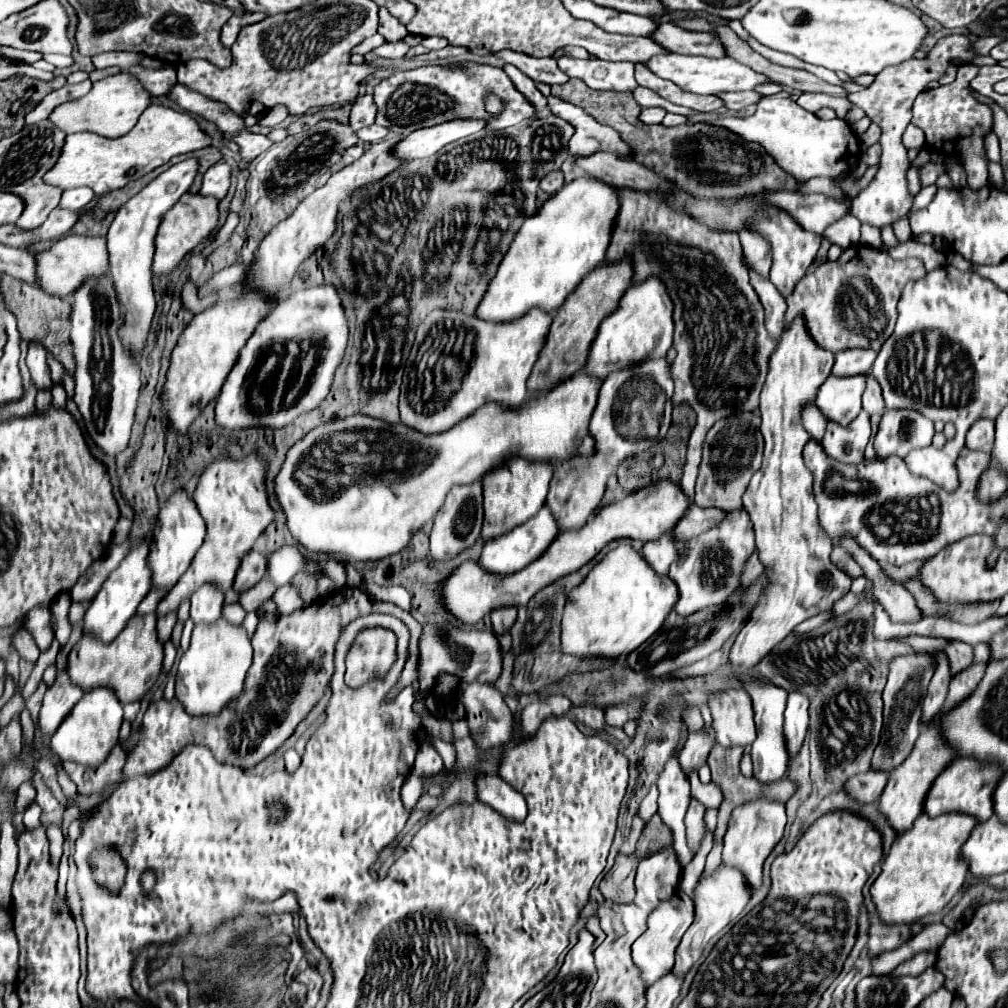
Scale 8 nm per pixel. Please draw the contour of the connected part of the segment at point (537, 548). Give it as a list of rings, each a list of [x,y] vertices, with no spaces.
[[[542,507],[540,513],[534,515],[530,521],[526,521],[524,525],[512,529],[506,535],[500,535],[498,539],[486,541],[480,555],[480,567],[484,567],[488,573],[494,573],[494,575],[518,573],[524,567],[528,567],[532,561],[536,561],[546,551],[546,547],[554,541],[556,535],[558,535],[558,527],[554,523],[554,517],[550,515],[548,507]]]

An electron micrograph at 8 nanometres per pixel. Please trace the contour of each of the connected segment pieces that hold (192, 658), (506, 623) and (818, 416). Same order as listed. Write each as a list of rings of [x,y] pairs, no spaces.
[[[218,619],[210,625],[196,625],[190,649],[182,655],[176,675],[176,699],[190,715],[218,715],[242,693],[246,671],[252,665],[252,645],[242,625]]]
[[[502,607],[492,611],[492,627],[494,627],[494,633],[498,635],[508,633],[514,621],[516,621],[516,607]]]
[[[810,403],[802,409],[802,427],[812,435],[812,439],[820,441],[822,435],[826,433],[826,425],[828,425],[828,419],[826,415],[822,415],[816,403]]]

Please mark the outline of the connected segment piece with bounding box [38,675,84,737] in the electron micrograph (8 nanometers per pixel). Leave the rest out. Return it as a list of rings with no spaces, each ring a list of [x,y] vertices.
[[[66,675],[58,677],[44,695],[44,703],[38,715],[38,729],[50,737],[82,695],[82,689],[74,685]]]

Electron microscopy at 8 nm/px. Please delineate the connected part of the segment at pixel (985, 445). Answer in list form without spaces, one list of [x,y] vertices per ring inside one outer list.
[[[978,419],[966,435],[966,447],[974,449],[974,451],[990,453],[992,445],[994,445],[994,421],[992,419]]]

